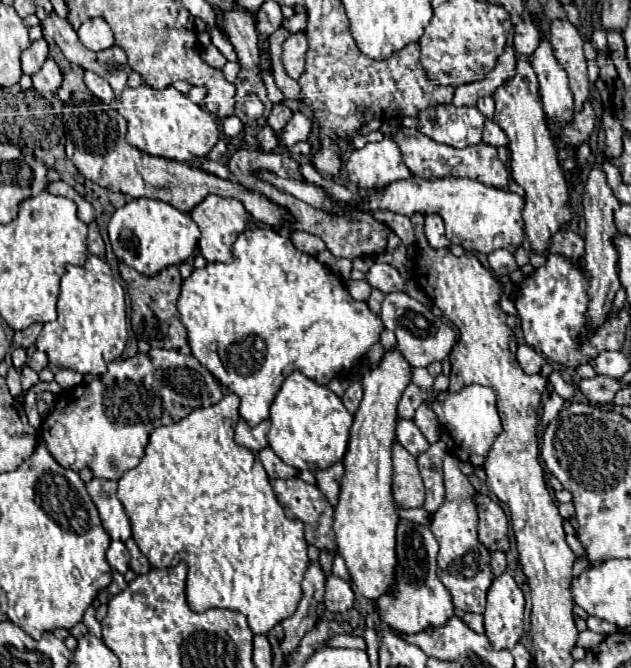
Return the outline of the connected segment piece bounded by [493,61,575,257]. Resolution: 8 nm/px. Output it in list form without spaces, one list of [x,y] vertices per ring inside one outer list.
[[[517,61],[517,75],[509,79],[503,87],[499,87],[493,99],[495,99],[493,121],[509,137],[511,175],[525,189],[525,209],[523,209],[525,233],[531,241],[531,249],[537,255],[549,257],[551,251],[547,249],[547,241],[551,239],[551,233],[557,233],[561,227],[569,225],[569,221],[575,219],[575,213],[569,199],[569,183],[565,179],[551,131],[545,121],[545,113],[541,109],[539,83],[531,63]]]

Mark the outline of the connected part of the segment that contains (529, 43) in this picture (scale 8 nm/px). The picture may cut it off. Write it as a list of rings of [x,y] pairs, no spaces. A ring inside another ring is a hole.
[[[517,21],[515,25],[515,51],[521,55],[533,55],[539,47],[539,29],[533,21]]]

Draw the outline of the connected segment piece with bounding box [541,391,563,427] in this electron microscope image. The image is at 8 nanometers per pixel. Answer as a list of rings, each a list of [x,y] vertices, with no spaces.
[[[553,391],[551,397],[547,399],[547,403],[543,405],[543,415],[541,415],[541,423],[543,423],[543,427],[547,427],[549,421],[553,421],[553,419],[557,417],[557,413],[561,411],[561,407],[563,407],[563,399]]]

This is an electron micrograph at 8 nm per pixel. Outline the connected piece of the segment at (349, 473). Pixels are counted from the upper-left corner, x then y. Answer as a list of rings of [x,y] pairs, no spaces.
[[[393,349],[387,351],[377,369],[363,377],[365,395],[351,427],[349,449],[345,453],[341,495],[335,507],[333,531],[337,535],[337,549],[347,563],[353,583],[367,599],[391,591],[395,573],[395,527],[399,521],[391,495],[391,445],[395,441],[397,403],[403,389],[411,381],[411,365]]]

